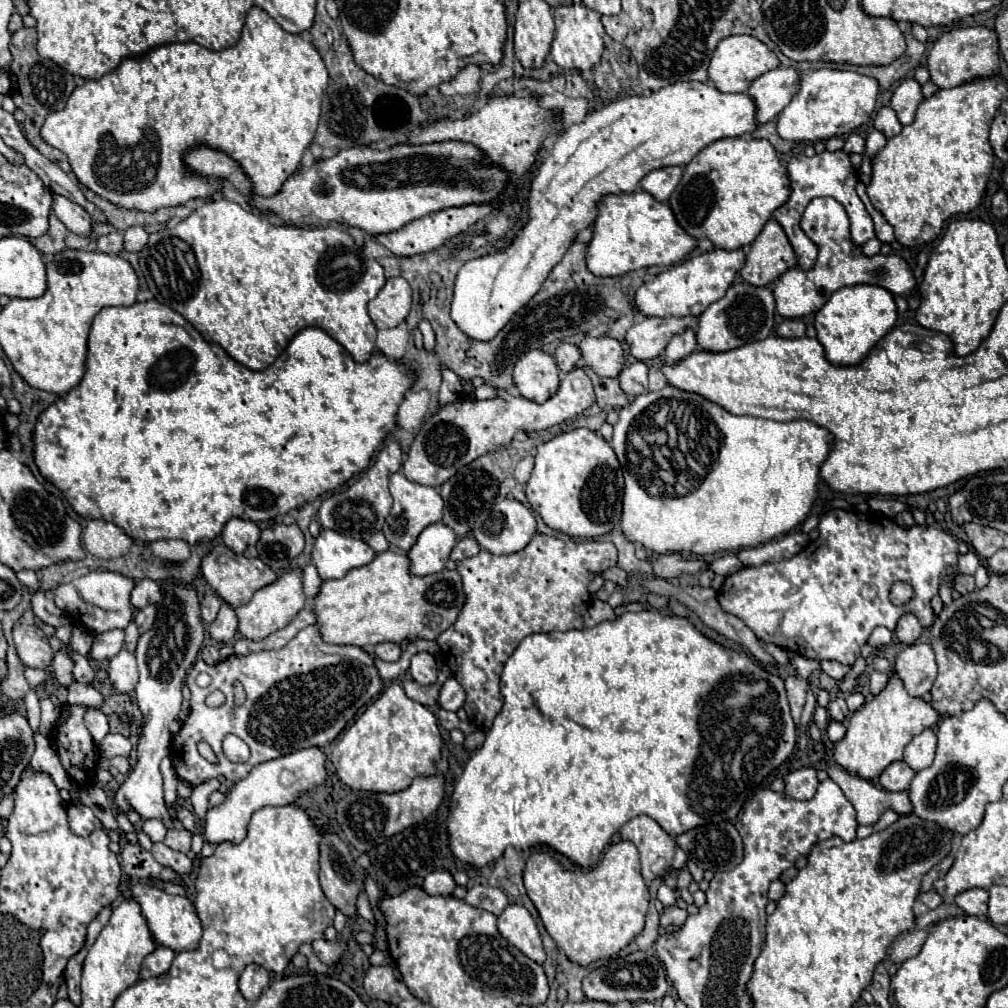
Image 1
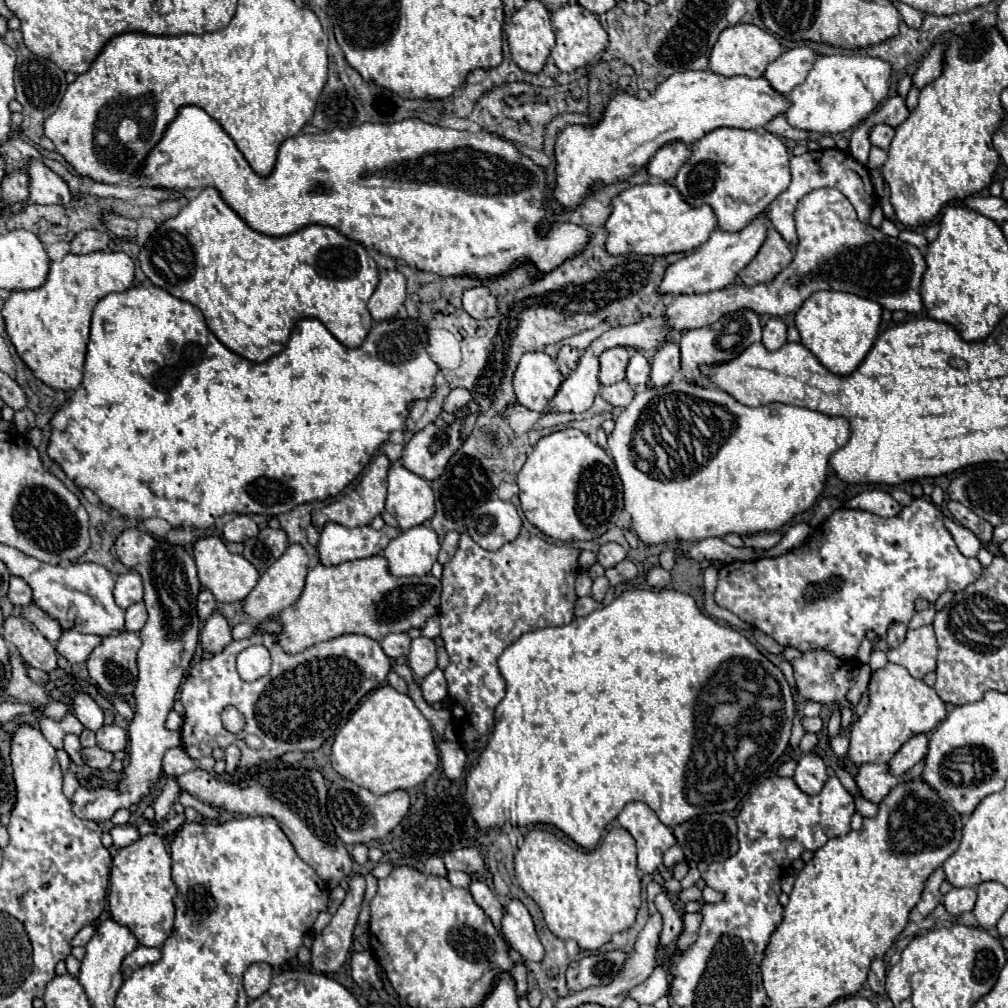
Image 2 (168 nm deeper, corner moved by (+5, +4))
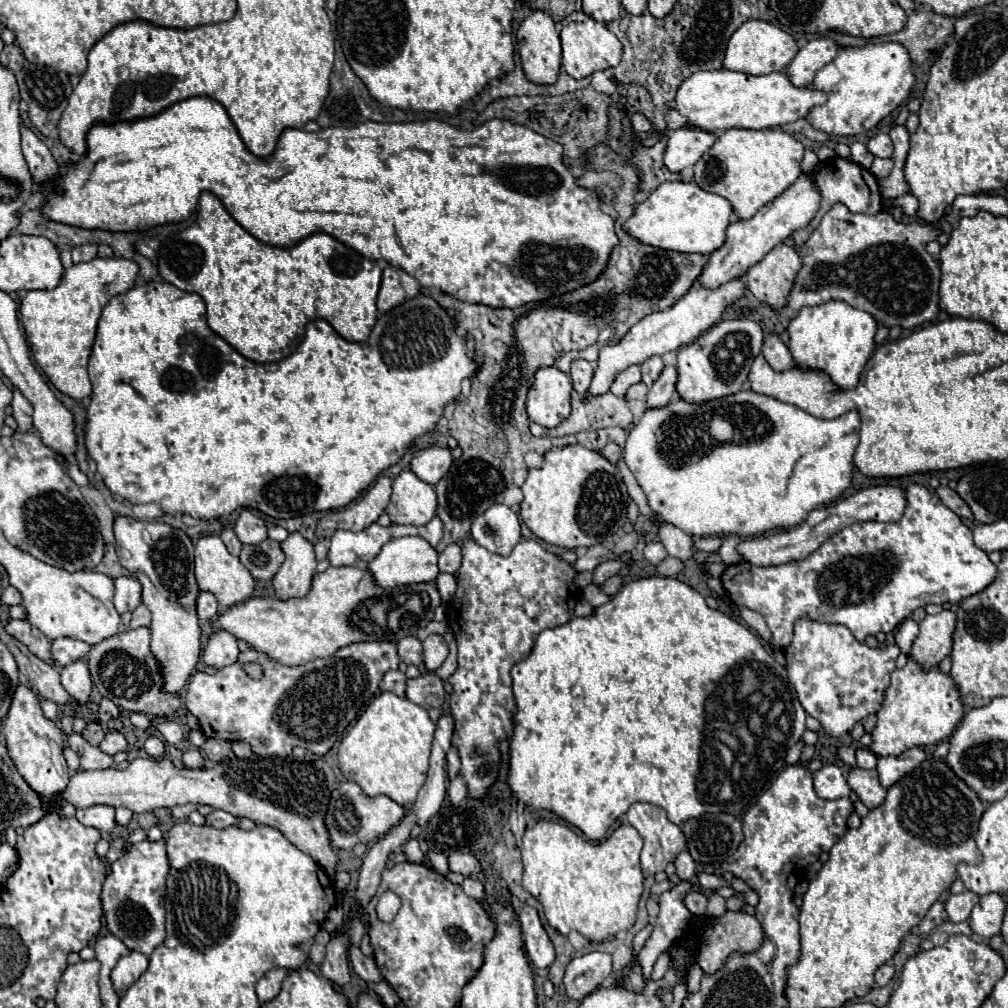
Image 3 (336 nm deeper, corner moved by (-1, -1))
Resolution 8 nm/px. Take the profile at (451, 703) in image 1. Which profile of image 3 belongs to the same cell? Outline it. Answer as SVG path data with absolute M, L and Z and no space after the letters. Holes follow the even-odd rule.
M428 672L426 676L420 676L420 678L412 678L406 684L406 698L426 710L442 708L446 700L444 682L434 672Z

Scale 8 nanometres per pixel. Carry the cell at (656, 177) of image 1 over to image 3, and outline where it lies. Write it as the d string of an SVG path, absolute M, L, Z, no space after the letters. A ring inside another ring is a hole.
M678 128L668 136L668 146L664 152L664 166L670 172L682 172L688 166L694 166L702 154L714 144L716 134L696 130L696 128Z

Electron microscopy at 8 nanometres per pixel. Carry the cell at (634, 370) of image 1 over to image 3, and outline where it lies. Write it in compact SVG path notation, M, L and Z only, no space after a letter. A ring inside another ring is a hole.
M654 356L654 358L648 358L644 364L640 364L640 368L642 368L642 382L650 388L652 382L660 376L664 364L662 364L662 360L658 356Z

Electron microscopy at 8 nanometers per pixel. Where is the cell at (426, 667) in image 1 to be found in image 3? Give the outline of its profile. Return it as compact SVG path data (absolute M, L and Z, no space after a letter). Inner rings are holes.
M430 634L422 642L422 646L424 646L424 668L428 672L436 672L448 656L448 646L444 638L440 634Z

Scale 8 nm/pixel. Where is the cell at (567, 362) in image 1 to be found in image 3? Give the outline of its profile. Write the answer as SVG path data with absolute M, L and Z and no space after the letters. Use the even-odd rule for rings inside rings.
M574 360L574 362L572 362L572 370L570 370L572 386L574 386L574 390L580 392L582 396L588 392L592 374L594 374L594 368L592 368L592 364L590 364L588 360Z

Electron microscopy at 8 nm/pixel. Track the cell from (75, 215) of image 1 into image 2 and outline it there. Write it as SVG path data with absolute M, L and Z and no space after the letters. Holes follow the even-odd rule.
M32 159L26 171L30 177L28 191L34 203L56 205L56 203L68 203L72 199L66 181L60 175L56 175L52 169L48 169L42 161Z

